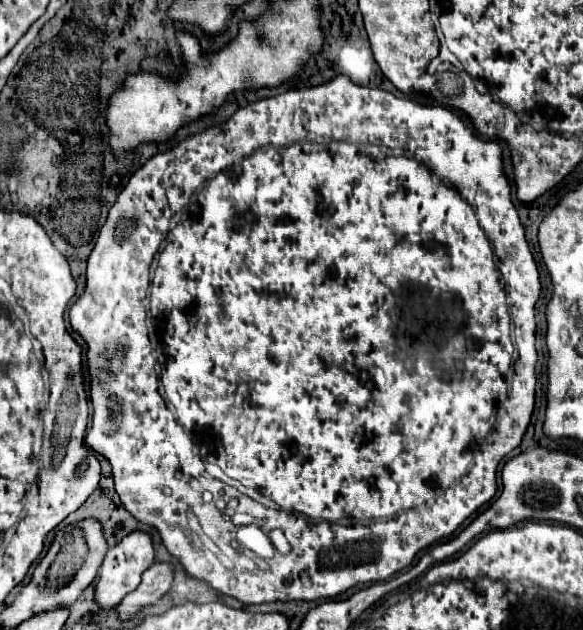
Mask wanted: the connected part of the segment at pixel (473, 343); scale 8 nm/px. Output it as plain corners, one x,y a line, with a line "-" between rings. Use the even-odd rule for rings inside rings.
338,76
332,82
316,88
288,90
278,96
248,104
246,108
240,108
226,124
182,140
172,150
156,154
148,164
134,172
116,204
112,206
104,228
100,230
98,242
88,258
86,280
88,282
84,296
70,308
72,328
88,344
88,368
92,378
90,396
94,418
92,428
86,436
86,444
110,460
114,486
122,504
128,508
128,512
132,512
136,520
150,524
160,532
164,546
174,558
180,560
184,570
194,578
206,580
214,590
226,596
234,596
246,604
332,598
362,582
388,580
392,574
410,566
420,550
432,546
440,538
452,536
474,512
478,512
480,506
494,498
498,488
498,464
520,444
530,424
536,386
534,300
538,300
540,294
538,268
532,258
529,243
526,242
518,210
510,200
510,184
502,172
502,148
498,142
480,140
470,128
466,128
456,112
442,106
422,106
406,98
396,98
384,90
358,86
346,76
-
338,140
364,140
368,144
344,144
-
488,240
492,240
496,256
504,260
500,262
504,264
500,270
494,264
494,252
-
446,294
456,306
446,308
444,316
444,312
440,312
440,300
444,300
-
512,322
516,326
516,346
510,338
-
184,431
192,436
193,446
200,444
200,448
186,448
188,444
-
272,450
278,454
278,462
272,462
272,458
268,458

